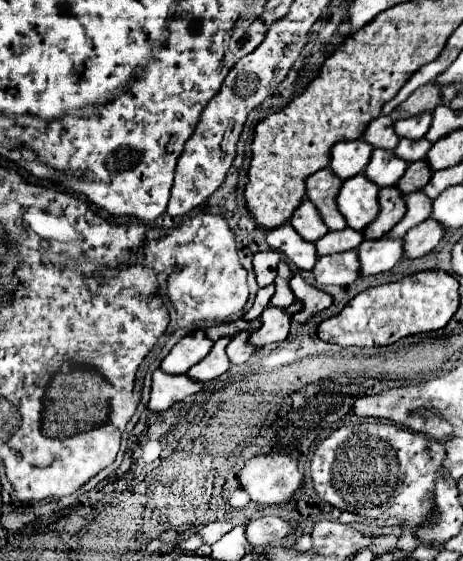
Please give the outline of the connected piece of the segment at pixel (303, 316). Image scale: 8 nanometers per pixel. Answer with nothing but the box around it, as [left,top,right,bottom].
[292,275,332,323]

